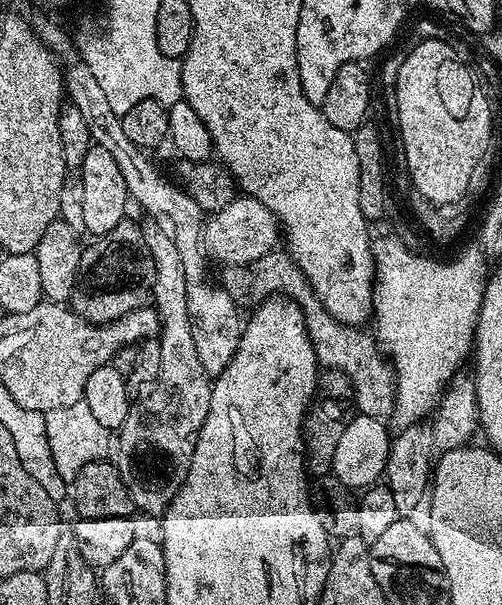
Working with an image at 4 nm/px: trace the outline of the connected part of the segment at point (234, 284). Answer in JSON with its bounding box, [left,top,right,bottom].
[221,250,395,421]

